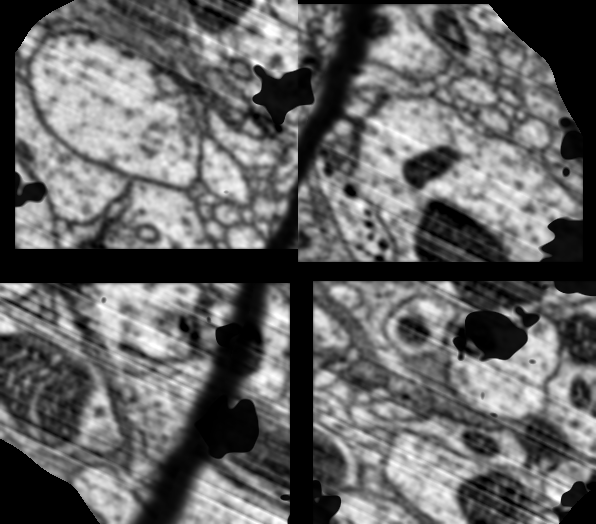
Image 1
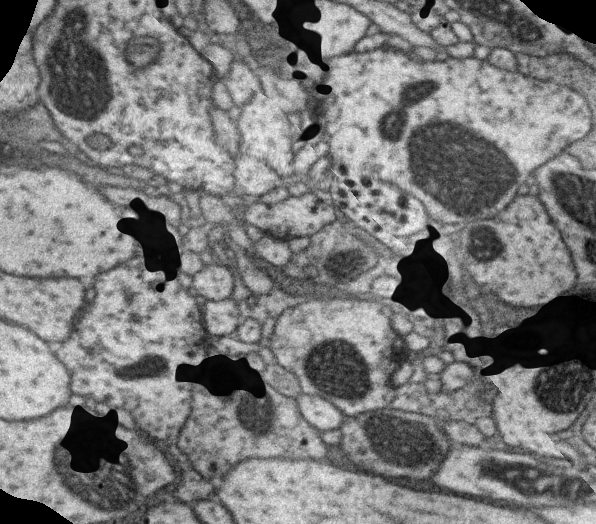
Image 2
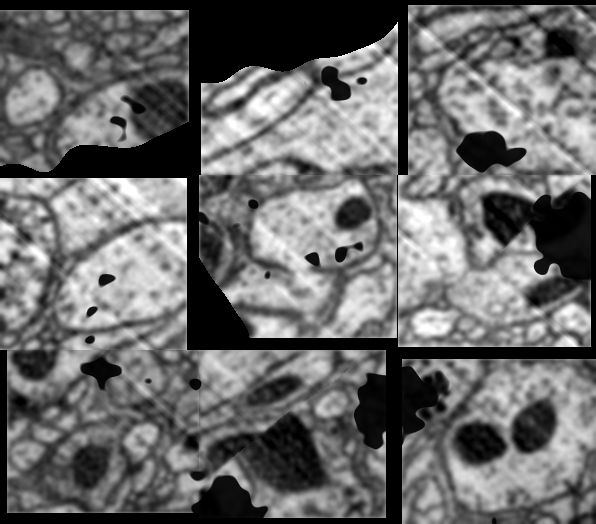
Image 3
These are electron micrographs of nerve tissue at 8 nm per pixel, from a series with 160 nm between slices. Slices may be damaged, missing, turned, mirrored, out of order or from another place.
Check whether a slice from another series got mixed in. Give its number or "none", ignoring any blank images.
none

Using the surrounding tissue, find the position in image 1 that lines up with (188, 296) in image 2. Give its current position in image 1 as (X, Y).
(217, 241)

